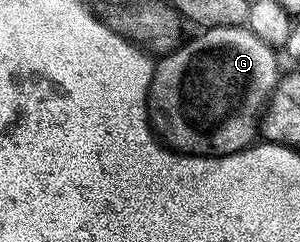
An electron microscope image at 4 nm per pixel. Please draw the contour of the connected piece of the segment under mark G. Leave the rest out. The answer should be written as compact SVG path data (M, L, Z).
M245 25L236 27L212 27L202 29L199 37L194 37L190 42L179 44L178 48L170 50L169 53L159 56L154 66L154 74L150 80L150 93L146 97L146 108L150 115L151 126L160 138L163 146L169 147L180 153L193 153L196 157L223 157L239 153L242 149L249 149L255 144L256 138L260 133L260 116L265 108L267 101L270 100L274 90L280 84L280 68L278 69L279 54L266 43L261 42L256 35Z

